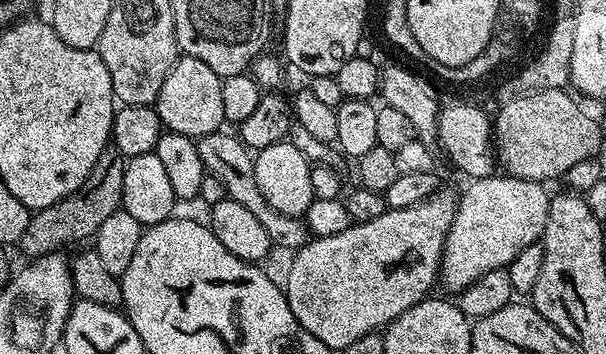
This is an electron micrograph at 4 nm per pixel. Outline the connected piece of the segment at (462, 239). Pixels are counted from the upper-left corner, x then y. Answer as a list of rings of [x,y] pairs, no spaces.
[[[492,173],[483,179],[472,179],[466,184],[463,195],[458,196],[453,225],[447,234],[443,246],[443,259],[439,262],[438,282],[444,283],[452,293],[464,291],[477,277],[485,277],[490,271],[502,271],[529,245],[540,242],[543,238],[545,221],[549,217],[551,195],[548,188],[531,179],[513,179],[506,173]]]

